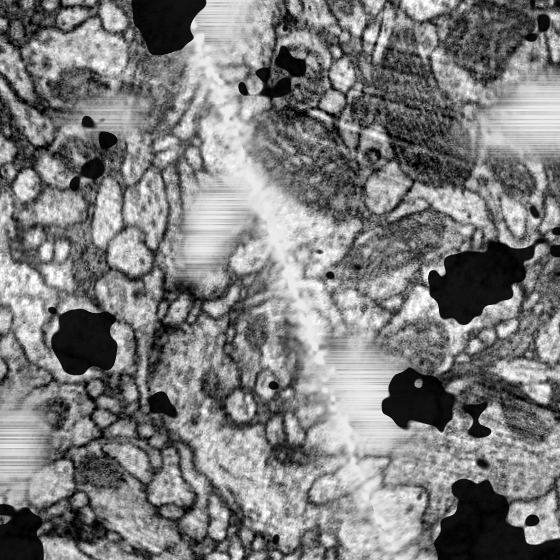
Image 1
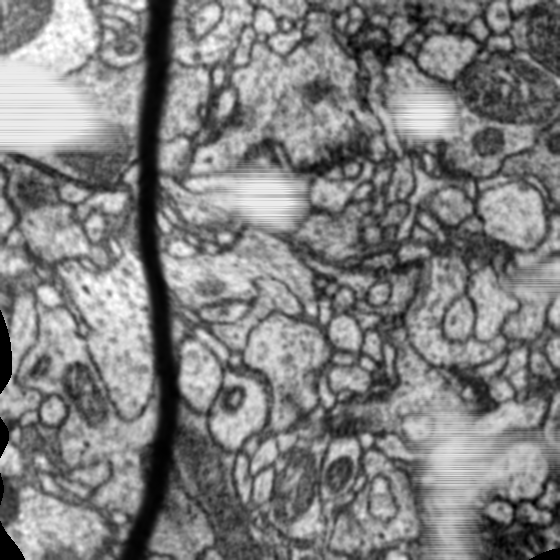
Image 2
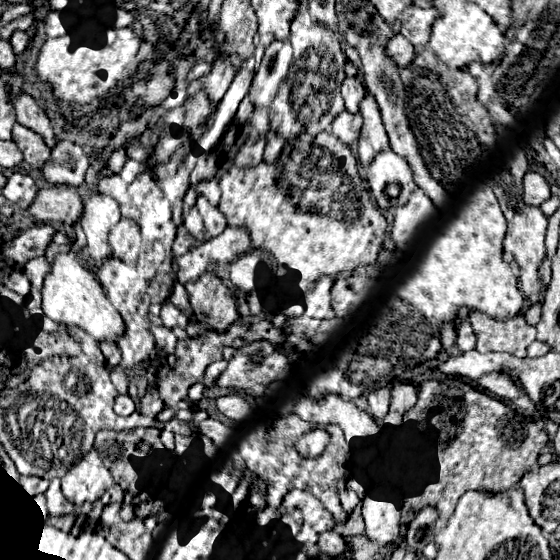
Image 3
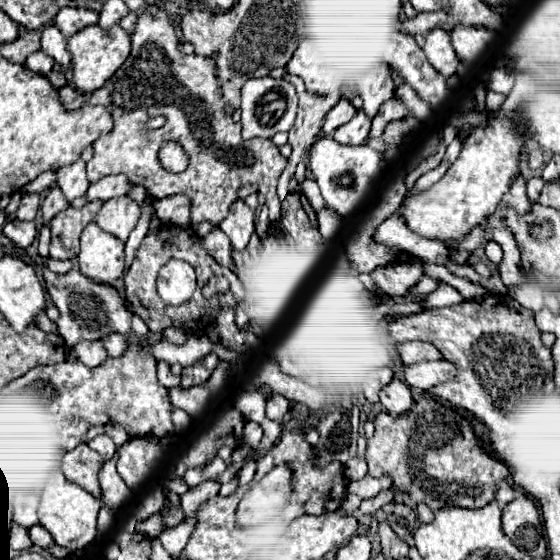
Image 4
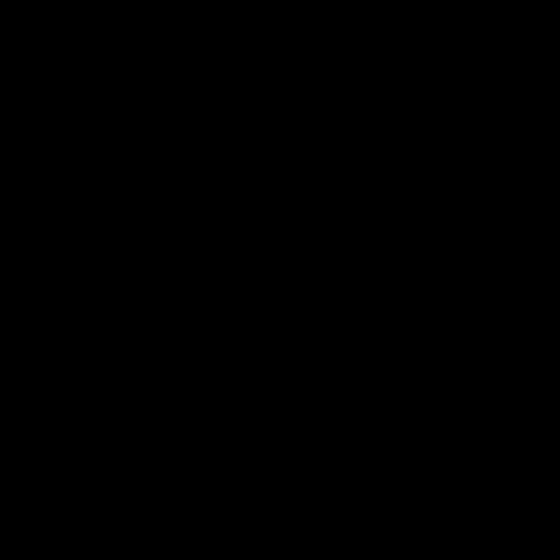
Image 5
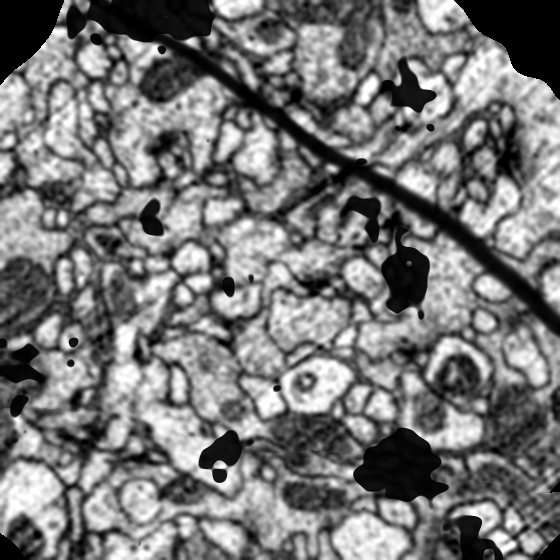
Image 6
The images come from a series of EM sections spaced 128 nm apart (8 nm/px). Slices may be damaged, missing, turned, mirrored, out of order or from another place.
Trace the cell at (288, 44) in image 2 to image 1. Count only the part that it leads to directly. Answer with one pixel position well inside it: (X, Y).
(219, 512)

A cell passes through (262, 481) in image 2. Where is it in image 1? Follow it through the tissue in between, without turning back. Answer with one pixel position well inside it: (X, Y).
(343, 75)

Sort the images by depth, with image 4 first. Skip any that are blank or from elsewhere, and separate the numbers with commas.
4, 6, 2, 3, 1

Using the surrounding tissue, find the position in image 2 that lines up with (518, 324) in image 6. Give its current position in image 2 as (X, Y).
(408, 467)

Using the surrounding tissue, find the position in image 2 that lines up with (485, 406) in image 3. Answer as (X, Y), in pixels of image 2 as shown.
(52, 169)

